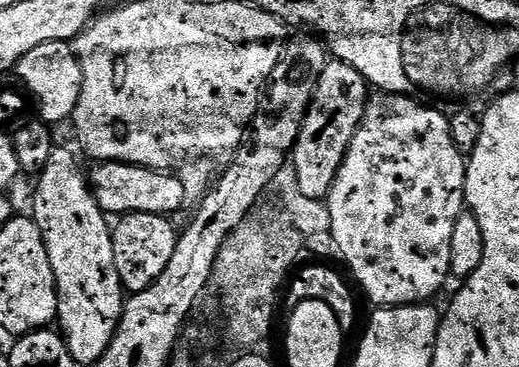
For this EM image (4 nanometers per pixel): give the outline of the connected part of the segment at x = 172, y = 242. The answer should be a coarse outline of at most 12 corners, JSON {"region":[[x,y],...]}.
{"region":[[129,213],[111,230],[128,294],[161,279],[180,230],[161,213]]}

